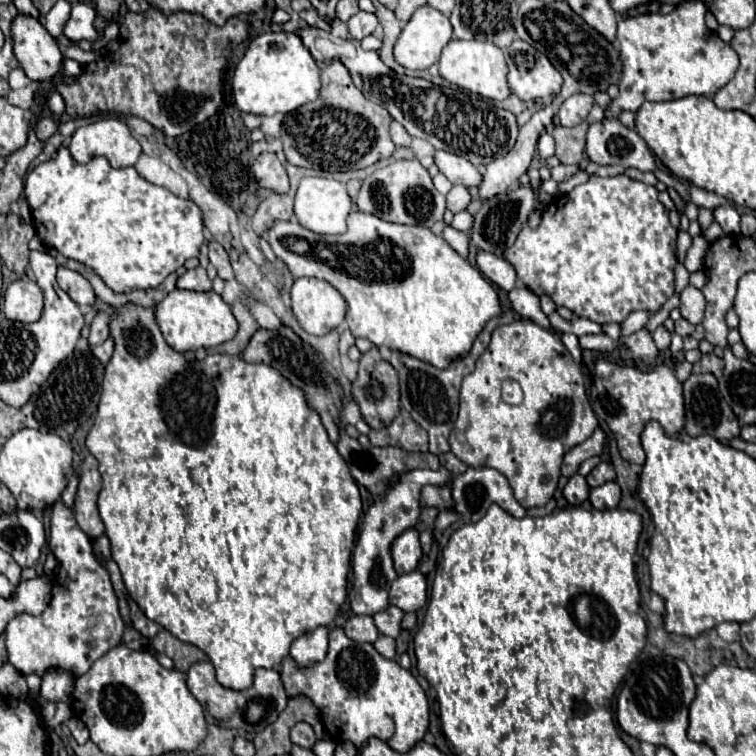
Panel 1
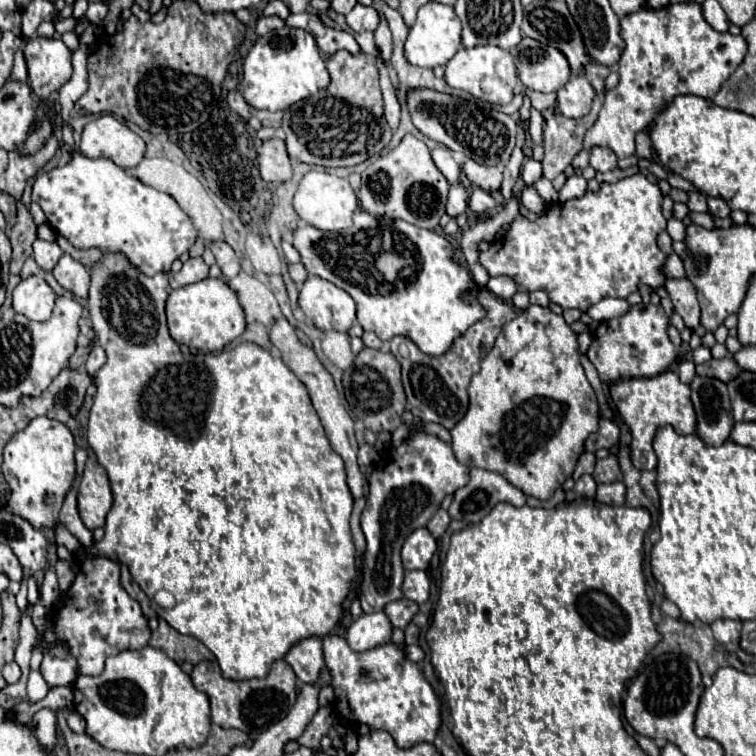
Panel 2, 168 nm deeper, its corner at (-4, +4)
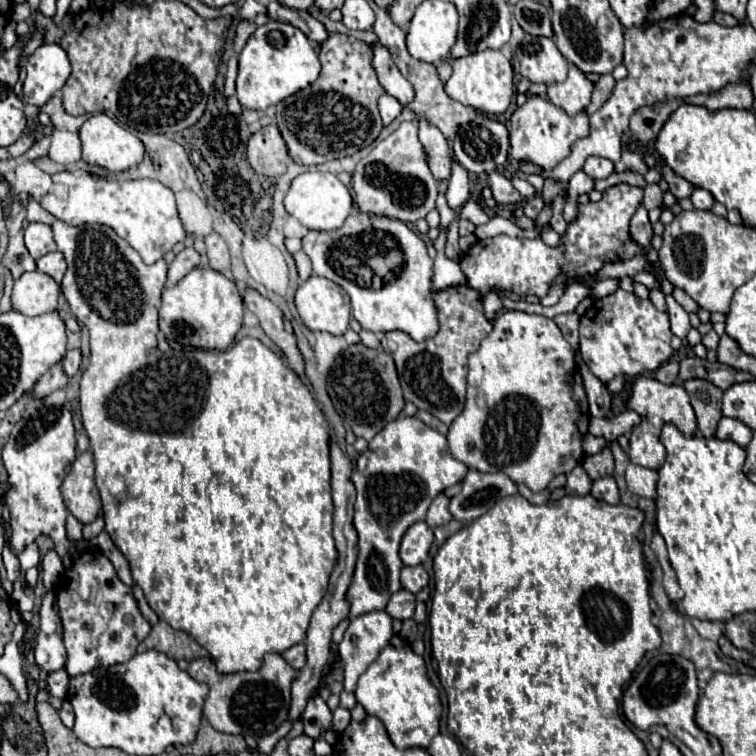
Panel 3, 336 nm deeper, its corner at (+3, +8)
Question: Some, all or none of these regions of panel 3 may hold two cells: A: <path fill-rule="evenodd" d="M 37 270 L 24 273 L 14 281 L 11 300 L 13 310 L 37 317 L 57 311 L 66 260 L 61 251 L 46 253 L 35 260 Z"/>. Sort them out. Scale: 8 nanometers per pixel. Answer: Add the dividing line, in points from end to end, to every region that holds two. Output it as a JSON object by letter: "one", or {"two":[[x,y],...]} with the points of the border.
{"A":{"two":[[36,270],[49,274],[60,284]]}}

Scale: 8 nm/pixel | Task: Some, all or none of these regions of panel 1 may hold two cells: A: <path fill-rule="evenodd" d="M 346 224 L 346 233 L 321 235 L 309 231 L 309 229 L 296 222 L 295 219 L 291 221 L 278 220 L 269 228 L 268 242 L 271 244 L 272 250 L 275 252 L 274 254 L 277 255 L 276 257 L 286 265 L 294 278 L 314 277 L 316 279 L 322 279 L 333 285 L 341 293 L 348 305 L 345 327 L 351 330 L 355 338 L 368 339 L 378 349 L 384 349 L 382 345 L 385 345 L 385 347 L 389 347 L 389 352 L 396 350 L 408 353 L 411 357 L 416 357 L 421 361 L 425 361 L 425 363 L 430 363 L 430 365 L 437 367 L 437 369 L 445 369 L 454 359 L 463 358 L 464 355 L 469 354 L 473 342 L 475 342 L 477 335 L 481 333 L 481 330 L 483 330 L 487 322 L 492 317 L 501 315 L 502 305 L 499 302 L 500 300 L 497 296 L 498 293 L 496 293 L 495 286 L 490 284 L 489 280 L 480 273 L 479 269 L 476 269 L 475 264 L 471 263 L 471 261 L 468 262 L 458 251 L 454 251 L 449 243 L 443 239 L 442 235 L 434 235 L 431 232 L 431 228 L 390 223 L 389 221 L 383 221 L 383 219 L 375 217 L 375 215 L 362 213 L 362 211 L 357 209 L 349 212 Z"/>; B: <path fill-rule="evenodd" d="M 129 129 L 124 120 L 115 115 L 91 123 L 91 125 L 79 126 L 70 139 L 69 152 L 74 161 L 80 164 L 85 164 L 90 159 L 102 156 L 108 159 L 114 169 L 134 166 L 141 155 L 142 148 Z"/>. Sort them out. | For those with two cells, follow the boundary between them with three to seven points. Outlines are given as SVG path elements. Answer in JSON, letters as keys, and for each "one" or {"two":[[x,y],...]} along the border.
{"A":"one","B":"one"}

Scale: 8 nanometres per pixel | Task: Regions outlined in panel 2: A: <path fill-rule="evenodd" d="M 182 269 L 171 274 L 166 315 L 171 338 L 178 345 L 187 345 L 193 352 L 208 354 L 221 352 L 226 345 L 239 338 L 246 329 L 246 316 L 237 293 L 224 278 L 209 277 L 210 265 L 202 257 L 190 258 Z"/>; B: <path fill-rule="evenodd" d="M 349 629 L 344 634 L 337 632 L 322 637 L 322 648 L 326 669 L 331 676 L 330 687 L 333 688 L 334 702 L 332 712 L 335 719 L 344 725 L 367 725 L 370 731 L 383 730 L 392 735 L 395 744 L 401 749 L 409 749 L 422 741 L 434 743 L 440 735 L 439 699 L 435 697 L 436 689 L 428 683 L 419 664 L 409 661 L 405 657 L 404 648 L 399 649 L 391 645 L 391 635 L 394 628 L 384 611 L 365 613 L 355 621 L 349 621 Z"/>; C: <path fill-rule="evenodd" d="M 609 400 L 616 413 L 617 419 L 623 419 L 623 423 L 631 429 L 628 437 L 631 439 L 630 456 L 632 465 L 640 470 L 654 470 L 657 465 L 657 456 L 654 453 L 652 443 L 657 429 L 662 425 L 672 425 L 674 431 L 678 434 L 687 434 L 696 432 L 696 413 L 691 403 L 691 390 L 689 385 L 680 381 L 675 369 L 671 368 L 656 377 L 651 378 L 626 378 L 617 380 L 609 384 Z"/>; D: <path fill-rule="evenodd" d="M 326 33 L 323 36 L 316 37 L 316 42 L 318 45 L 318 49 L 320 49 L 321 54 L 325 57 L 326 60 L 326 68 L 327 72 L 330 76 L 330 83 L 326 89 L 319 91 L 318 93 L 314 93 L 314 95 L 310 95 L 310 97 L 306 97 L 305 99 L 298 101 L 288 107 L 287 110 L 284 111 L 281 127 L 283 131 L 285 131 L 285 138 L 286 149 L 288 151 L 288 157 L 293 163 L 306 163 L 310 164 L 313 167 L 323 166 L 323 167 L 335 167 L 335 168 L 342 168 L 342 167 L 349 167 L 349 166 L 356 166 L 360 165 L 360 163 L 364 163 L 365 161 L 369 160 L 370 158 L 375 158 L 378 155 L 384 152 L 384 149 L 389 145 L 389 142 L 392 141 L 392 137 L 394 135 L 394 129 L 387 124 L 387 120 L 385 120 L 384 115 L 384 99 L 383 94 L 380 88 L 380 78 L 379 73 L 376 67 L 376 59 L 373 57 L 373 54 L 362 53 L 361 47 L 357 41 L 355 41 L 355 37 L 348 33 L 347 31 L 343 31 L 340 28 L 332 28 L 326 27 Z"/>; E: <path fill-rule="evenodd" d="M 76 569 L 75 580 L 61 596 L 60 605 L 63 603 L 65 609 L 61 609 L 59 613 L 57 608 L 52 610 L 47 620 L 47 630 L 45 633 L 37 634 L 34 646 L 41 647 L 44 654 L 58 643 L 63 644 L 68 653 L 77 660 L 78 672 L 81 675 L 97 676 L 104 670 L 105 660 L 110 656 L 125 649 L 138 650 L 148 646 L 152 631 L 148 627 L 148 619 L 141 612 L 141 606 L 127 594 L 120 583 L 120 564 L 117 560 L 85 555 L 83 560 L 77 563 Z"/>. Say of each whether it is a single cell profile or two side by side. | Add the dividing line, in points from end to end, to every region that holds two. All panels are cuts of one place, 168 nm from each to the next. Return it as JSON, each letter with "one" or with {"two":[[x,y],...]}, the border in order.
{"A":{"two":[[208,277],[176,288],[169,288]]},"B":{"two":[[344,634],[348,645],[357,651],[367,650],[378,644],[389,642]]},"C":"one","D":{"two":[[361,52],[352,54],[345,49],[340,49],[325,57]]},"E":"one"}

